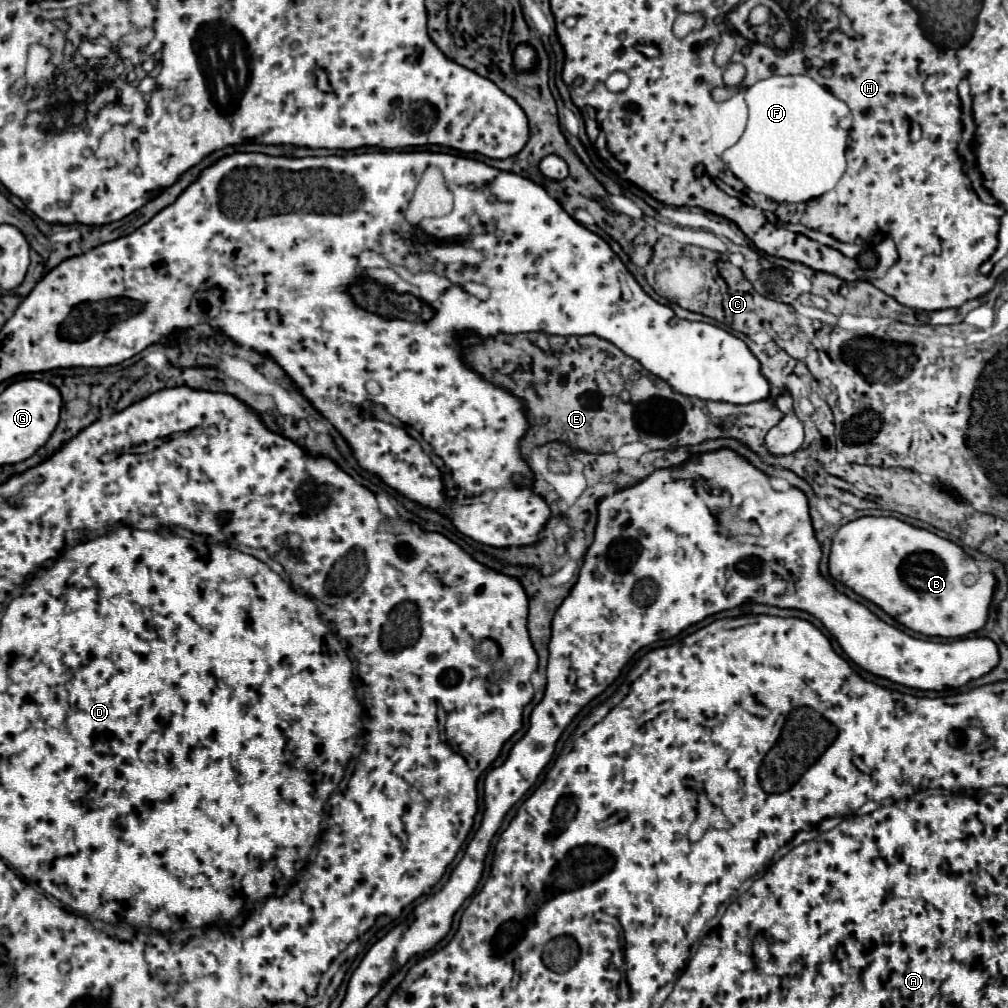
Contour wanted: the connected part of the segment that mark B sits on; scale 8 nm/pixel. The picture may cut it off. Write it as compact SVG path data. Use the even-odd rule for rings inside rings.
M860 517L842 525L832 539L830 575L882 607L900 625L926 637L946 639L966 637L982 629L988 621L988 609L996 589L996 575L978 571L974 559L966 557L962 547L896 517Z

